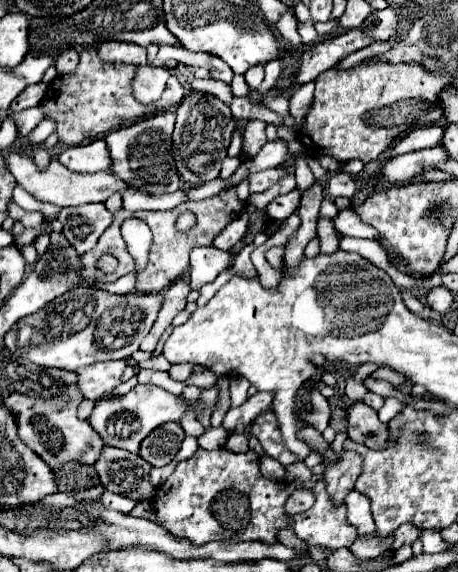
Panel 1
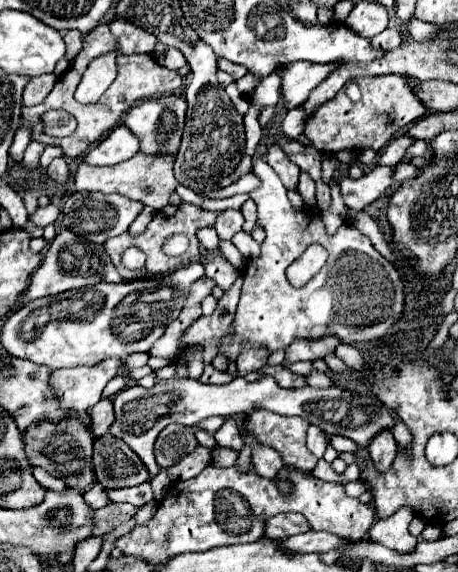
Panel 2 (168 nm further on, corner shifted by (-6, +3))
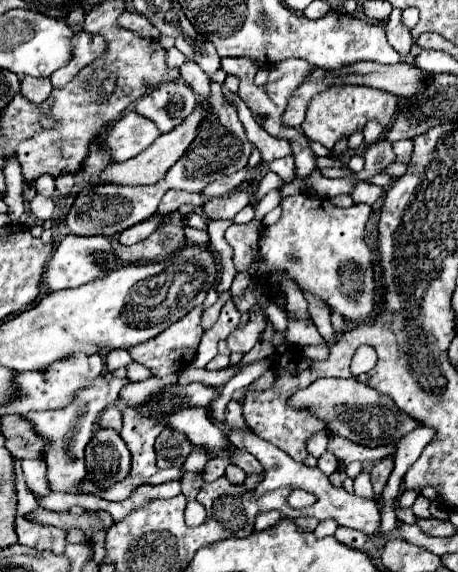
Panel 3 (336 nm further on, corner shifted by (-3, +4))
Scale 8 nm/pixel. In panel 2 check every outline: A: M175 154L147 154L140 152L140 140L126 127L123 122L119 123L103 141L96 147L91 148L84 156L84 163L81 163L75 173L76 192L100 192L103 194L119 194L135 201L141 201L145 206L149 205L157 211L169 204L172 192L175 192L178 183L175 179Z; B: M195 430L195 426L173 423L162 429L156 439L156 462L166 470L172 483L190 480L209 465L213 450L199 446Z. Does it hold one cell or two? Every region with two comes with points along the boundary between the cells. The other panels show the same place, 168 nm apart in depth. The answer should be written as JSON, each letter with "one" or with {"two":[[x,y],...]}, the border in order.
{"A":{"two":[[139,152],[126,160],[111,165],[99,166],[84,162]]},"B":{"two":[[199,446],[186,454],[176,464],[172,464],[165,469]]}}

